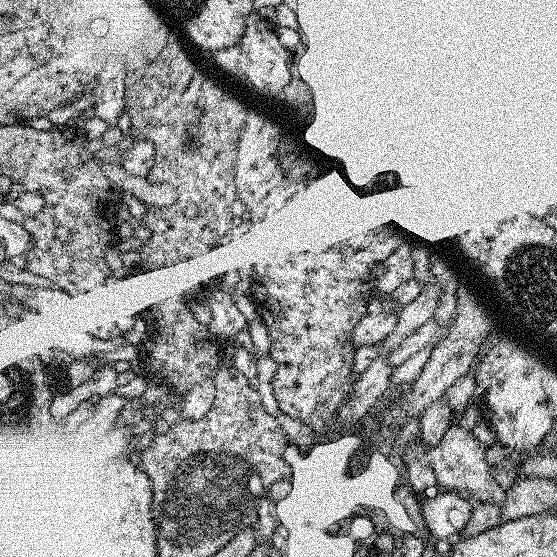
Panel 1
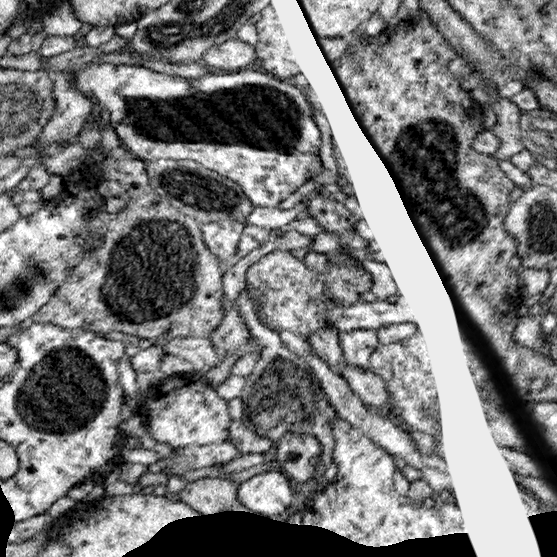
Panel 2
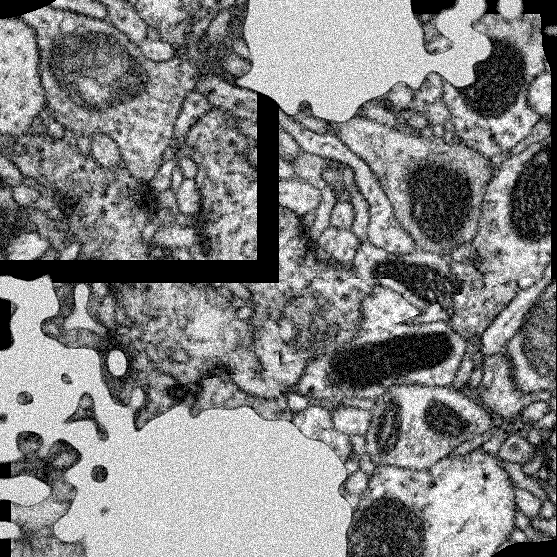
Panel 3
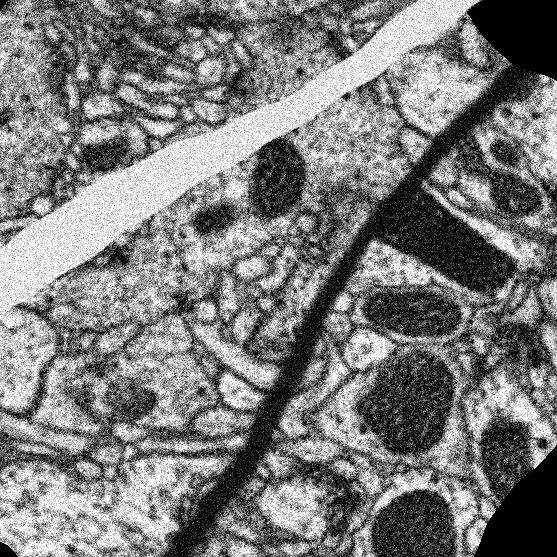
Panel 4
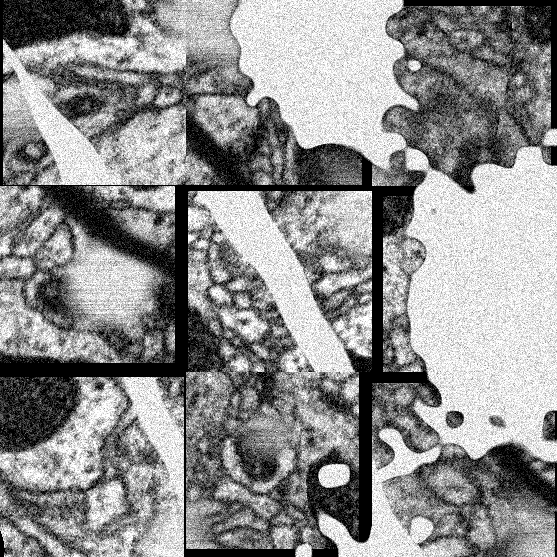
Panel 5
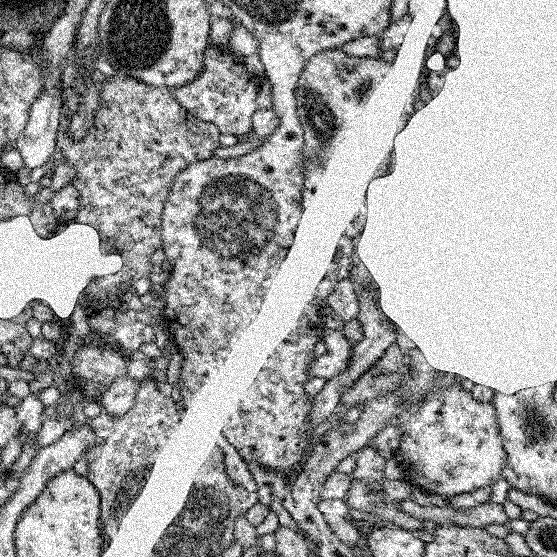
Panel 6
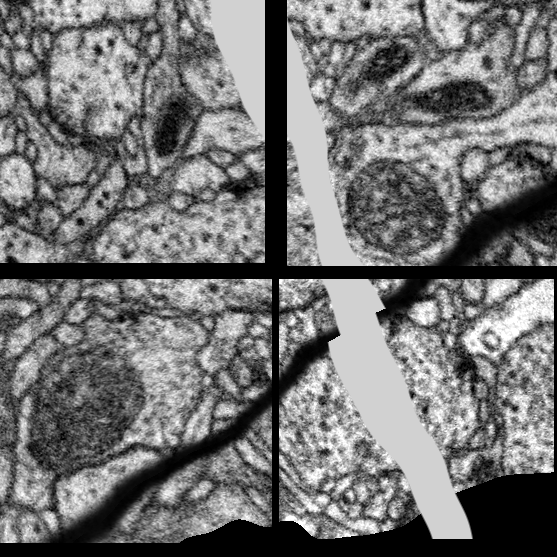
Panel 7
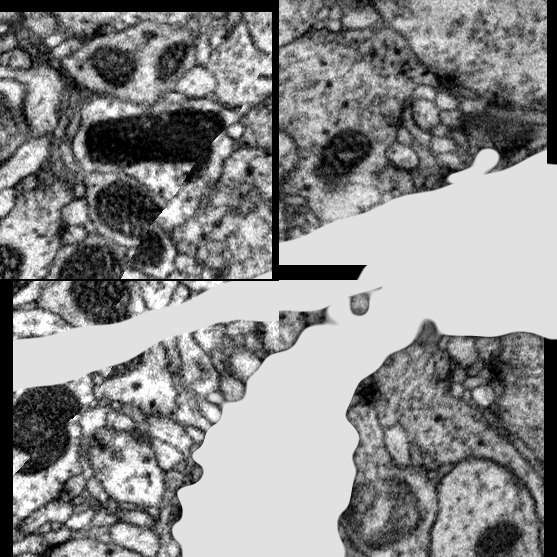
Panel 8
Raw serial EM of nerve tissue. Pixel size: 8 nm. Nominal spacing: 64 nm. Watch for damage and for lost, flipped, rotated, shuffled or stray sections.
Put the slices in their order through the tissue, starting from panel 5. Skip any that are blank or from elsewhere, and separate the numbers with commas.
5, 2, 4, 8, 3, 1, 6, 7

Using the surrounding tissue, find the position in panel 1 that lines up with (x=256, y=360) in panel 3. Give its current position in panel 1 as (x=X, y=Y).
(x=238, y=142)

